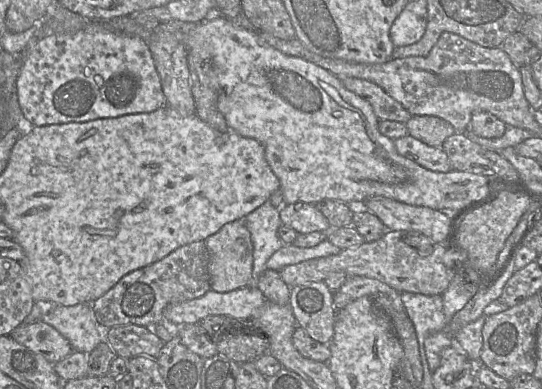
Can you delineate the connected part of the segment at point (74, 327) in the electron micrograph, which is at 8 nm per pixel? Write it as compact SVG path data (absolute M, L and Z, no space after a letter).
M79 303L73 306L55 304L51 310L41 316L41 320L59 331L69 341L73 351L89 354L104 340L104 330L95 317L92 303Z

